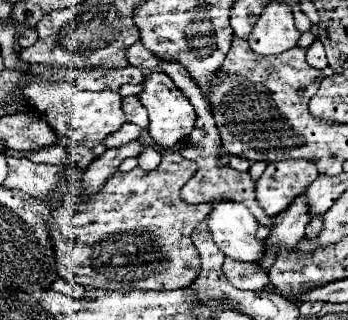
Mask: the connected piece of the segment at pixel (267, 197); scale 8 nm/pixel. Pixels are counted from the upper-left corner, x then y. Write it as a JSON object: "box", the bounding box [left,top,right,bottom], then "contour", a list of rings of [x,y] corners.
{"box":[255,159,317,217],"contour":[[[289,159],[289,161],[271,163],[263,171],[263,175],[255,181],[257,203],[263,207],[263,211],[271,211],[271,217],[275,217],[287,205],[291,205],[295,197],[299,197],[315,179],[317,179],[317,165],[311,159]]]}

